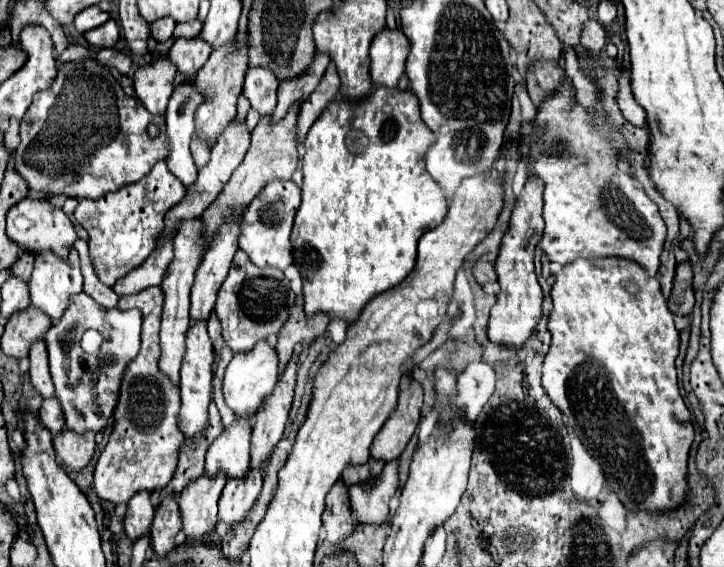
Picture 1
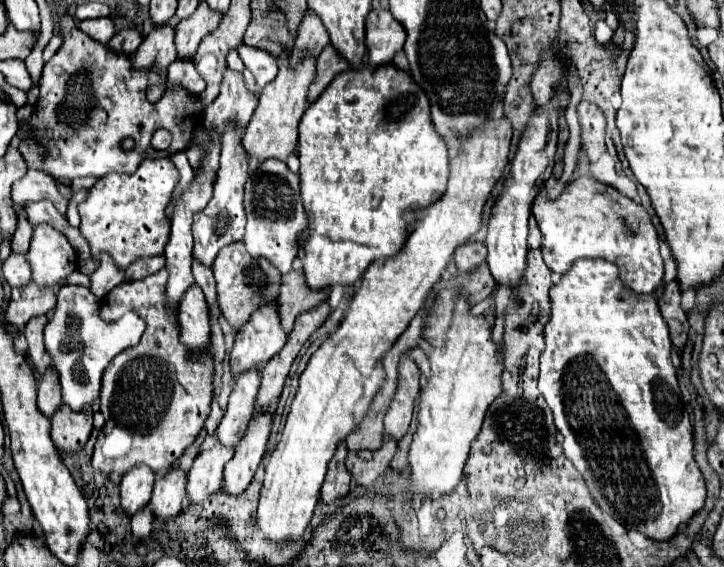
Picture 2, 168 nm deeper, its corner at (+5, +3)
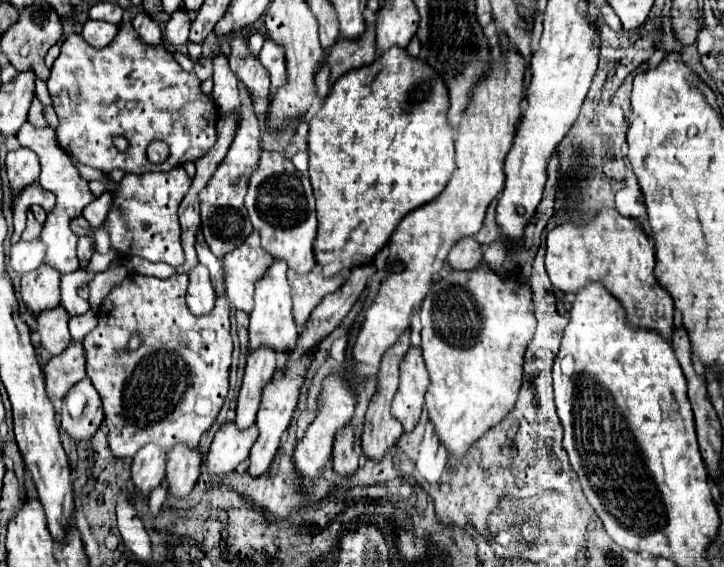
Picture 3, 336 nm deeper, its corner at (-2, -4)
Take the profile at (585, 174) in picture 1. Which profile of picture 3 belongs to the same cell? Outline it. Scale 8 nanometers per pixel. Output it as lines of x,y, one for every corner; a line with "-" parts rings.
603,209
587,225
561,225
547,235
547,273
551,283
563,293
579,293
589,283
601,283
625,309
631,327
645,327
663,333
667,341
673,335
673,299
655,281
655,247
643,227
619,215
615,209

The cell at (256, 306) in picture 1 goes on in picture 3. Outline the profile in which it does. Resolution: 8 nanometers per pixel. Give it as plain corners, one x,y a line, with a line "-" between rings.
255,229
237,249
223,257
223,269
227,273
227,297
235,309
247,313
253,311
255,281
271,267
271,263
273,257
269,257
269,253
261,249

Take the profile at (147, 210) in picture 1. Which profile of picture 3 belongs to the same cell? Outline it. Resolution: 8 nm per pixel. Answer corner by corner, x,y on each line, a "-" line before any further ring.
183,167
171,169
167,173
143,173
125,175
119,189
113,195
113,205
107,215
107,231
111,235
111,247
121,255
139,255
147,261
161,261
171,267
179,267
185,261
181,253
181,229
177,209
187,189
191,187
191,177

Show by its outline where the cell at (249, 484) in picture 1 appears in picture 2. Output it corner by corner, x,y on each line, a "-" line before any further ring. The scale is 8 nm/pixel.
260,414
258,418
254,416
250,420
248,430
234,452
234,458
224,468
222,490
226,494
238,496
252,482
252,476
266,452
266,442
270,436
270,420
272,414

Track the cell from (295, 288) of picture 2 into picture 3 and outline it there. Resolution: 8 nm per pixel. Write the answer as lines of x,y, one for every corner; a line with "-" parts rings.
289,271
289,283
293,291
293,317
299,329
305,325
311,311
321,303
321,299
327,293
337,291
343,281
343,275
321,277
321,271
309,271
305,275

